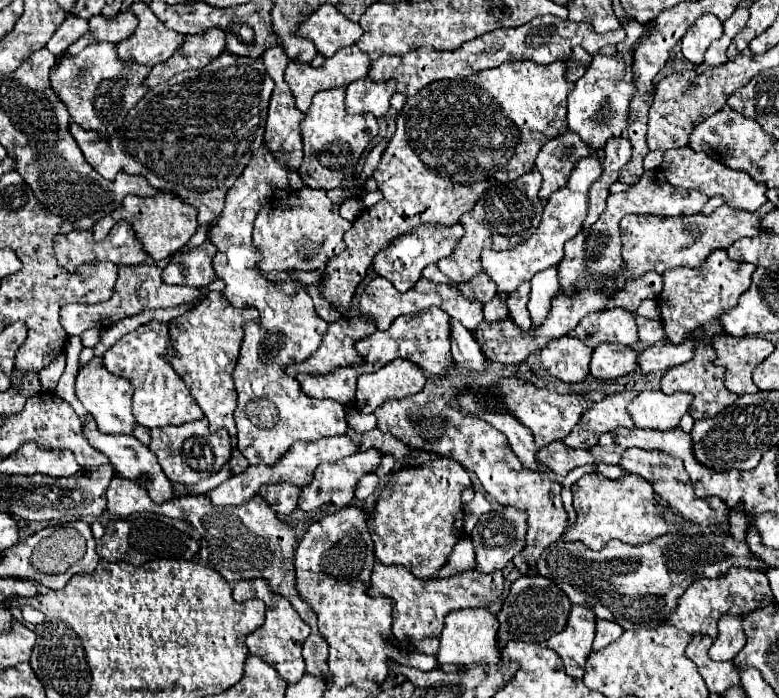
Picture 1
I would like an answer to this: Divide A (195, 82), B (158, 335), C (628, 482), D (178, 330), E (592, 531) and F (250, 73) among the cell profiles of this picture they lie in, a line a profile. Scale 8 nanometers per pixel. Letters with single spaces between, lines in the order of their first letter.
A F
B
C E
D

